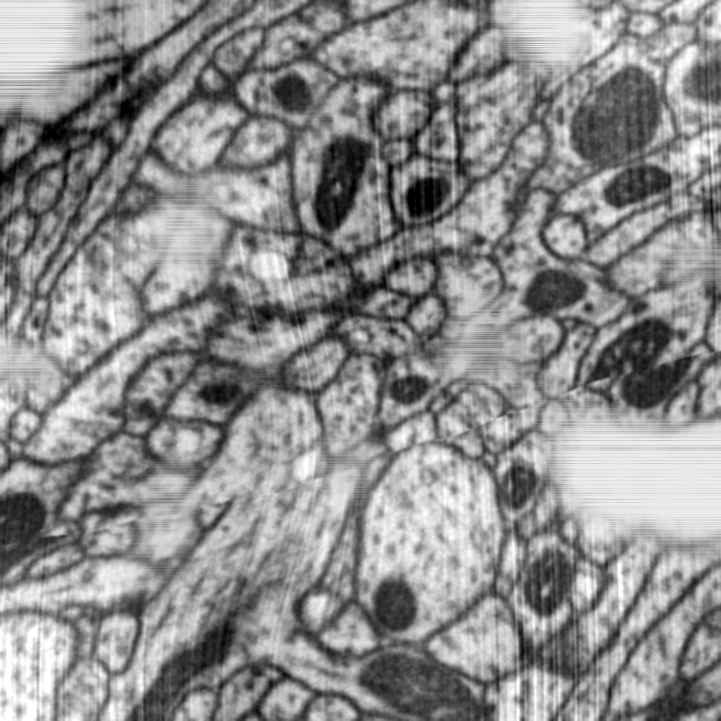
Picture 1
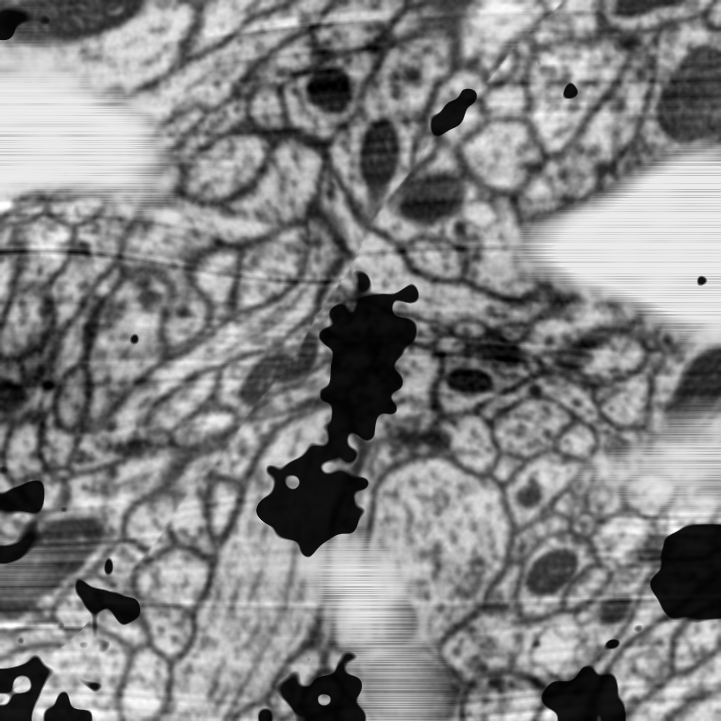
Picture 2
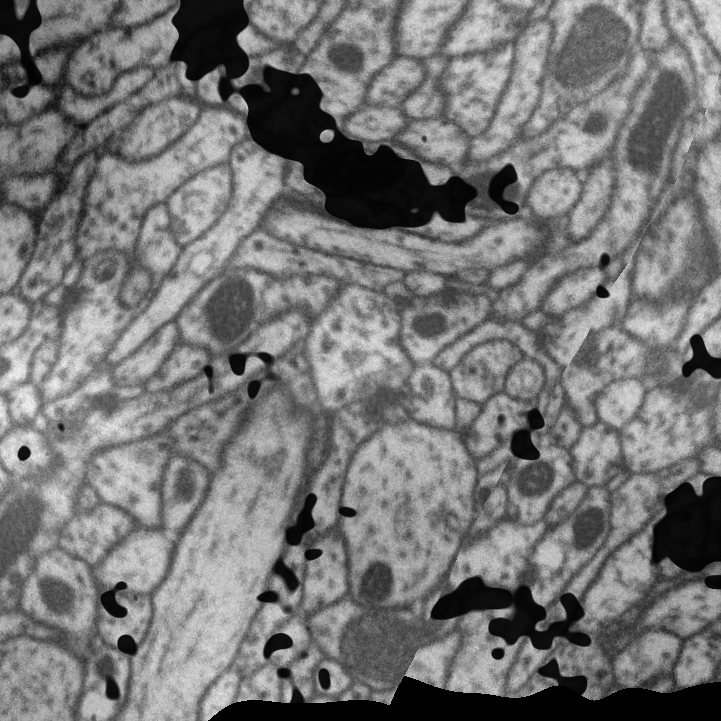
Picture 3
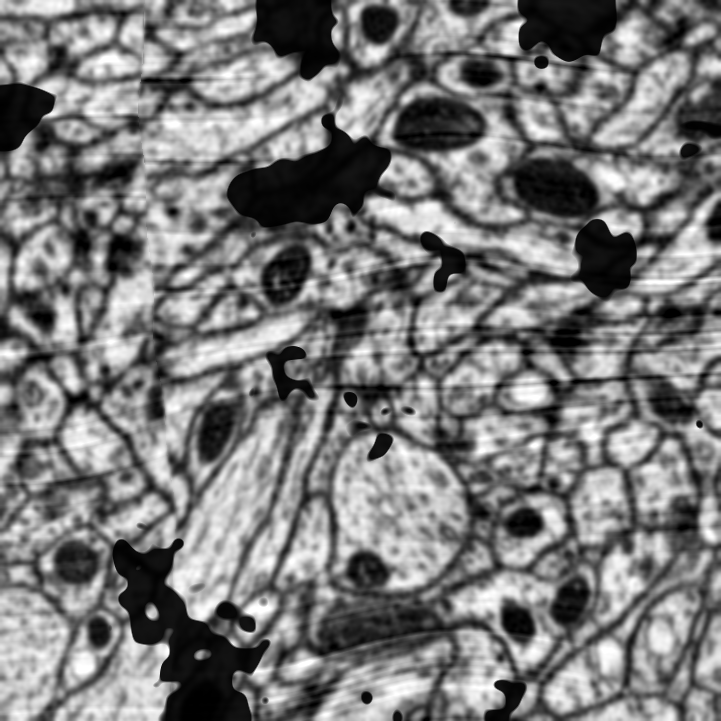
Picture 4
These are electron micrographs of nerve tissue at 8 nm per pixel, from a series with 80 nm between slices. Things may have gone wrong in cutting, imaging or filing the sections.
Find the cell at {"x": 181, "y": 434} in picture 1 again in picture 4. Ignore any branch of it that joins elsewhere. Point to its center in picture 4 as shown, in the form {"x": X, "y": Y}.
{"x": 232, "y": 311}

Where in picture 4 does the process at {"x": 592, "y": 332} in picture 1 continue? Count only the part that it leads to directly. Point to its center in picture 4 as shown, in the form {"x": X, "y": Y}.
{"x": 599, "y": 351}

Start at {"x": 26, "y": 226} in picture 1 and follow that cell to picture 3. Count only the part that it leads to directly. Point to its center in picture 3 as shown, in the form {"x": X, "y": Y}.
{"x": 6, "y": 240}

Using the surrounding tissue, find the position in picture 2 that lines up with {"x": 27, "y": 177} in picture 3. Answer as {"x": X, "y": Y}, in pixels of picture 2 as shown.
{"x": 61, "y": 199}

